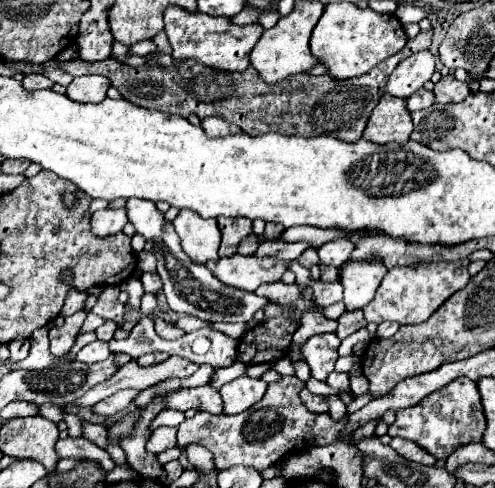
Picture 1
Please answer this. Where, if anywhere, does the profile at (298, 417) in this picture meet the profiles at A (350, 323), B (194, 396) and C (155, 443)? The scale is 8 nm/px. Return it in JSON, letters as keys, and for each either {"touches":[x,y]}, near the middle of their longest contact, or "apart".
{"A":"apart","B":{"touches":[210,413]},"C":{"touches":[176,435]}}

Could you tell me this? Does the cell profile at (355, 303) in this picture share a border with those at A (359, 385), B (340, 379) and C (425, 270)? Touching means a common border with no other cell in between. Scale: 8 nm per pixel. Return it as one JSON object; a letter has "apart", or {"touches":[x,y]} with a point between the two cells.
{"A":"apart","B":"apart","C":{"touches":[376,290]}}

